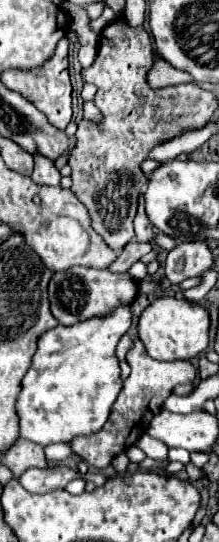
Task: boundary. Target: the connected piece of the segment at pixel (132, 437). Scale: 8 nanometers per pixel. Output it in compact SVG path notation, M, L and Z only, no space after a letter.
M135 339L131 351L127 353L127 363L131 367L131 375L123 381L121 395L117 397L117 403L113 403L111 415L109 415L109 421L105 423L105 427L91 437L77 437L71 441L71 451L77 457L81 457L85 463L89 463L97 469L109 467L115 455L123 453L141 435L145 435L153 415L157 415L157 411L161 411L163 401L171 395L173 387L179 383L193 383L195 373L197 373L191 361L155 361L155 359L151 359L139 339Z

